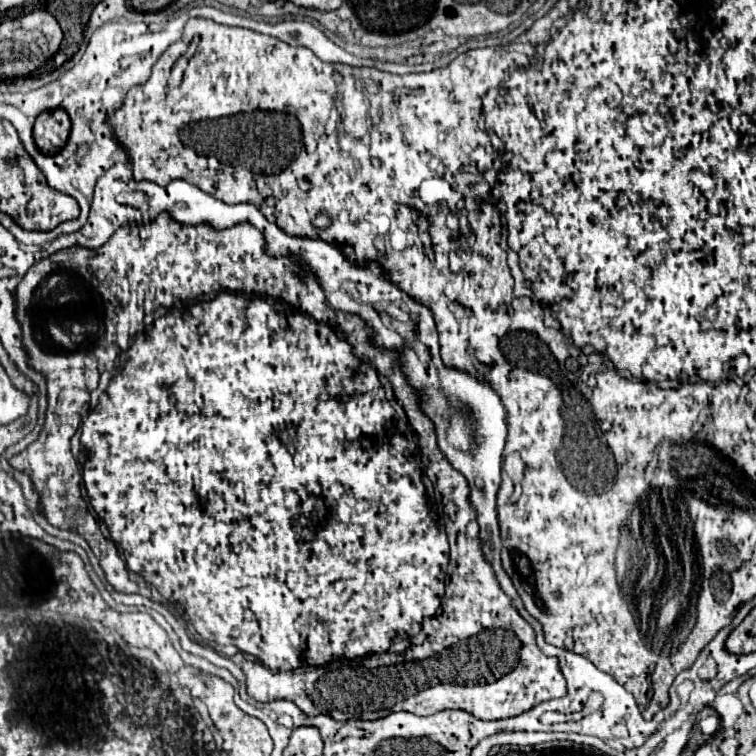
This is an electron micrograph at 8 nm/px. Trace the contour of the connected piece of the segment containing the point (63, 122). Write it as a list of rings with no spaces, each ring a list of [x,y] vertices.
[[[53,111],[41,113],[35,119],[33,139],[43,155],[55,155],[67,141],[71,129],[69,115],[55,115]]]

